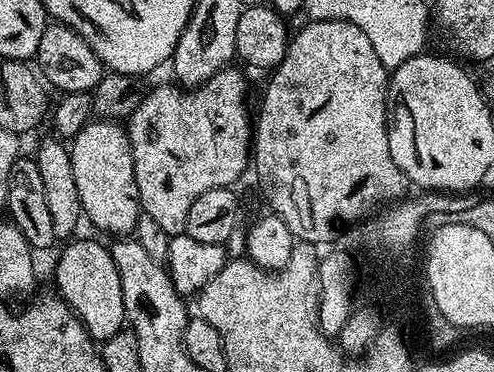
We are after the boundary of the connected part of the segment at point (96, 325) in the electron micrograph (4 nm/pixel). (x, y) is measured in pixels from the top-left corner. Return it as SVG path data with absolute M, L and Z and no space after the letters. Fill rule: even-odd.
M79 237L65 243L62 255L58 258L58 267L54 270L54 282L57 293L72 308L72 312L84 324L86 331L95 342L101 344L116 336L127 325L126 313L124 312L124 292L120 292L120 272L116 272L116 264L112 260L109 249L105 245L93 242L90 238Z

